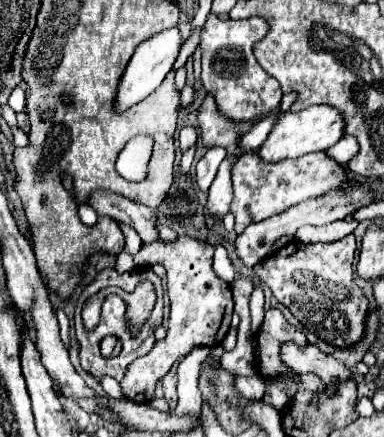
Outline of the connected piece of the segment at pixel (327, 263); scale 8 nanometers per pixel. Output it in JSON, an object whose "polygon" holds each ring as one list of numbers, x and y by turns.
{"polygon":[[354,235,332,243,302,243,294,239,254,265,252,271,306,329,334,347,350,347,362,337,364,317,368,313,368,301,362,289,352,281,354,251]]}

